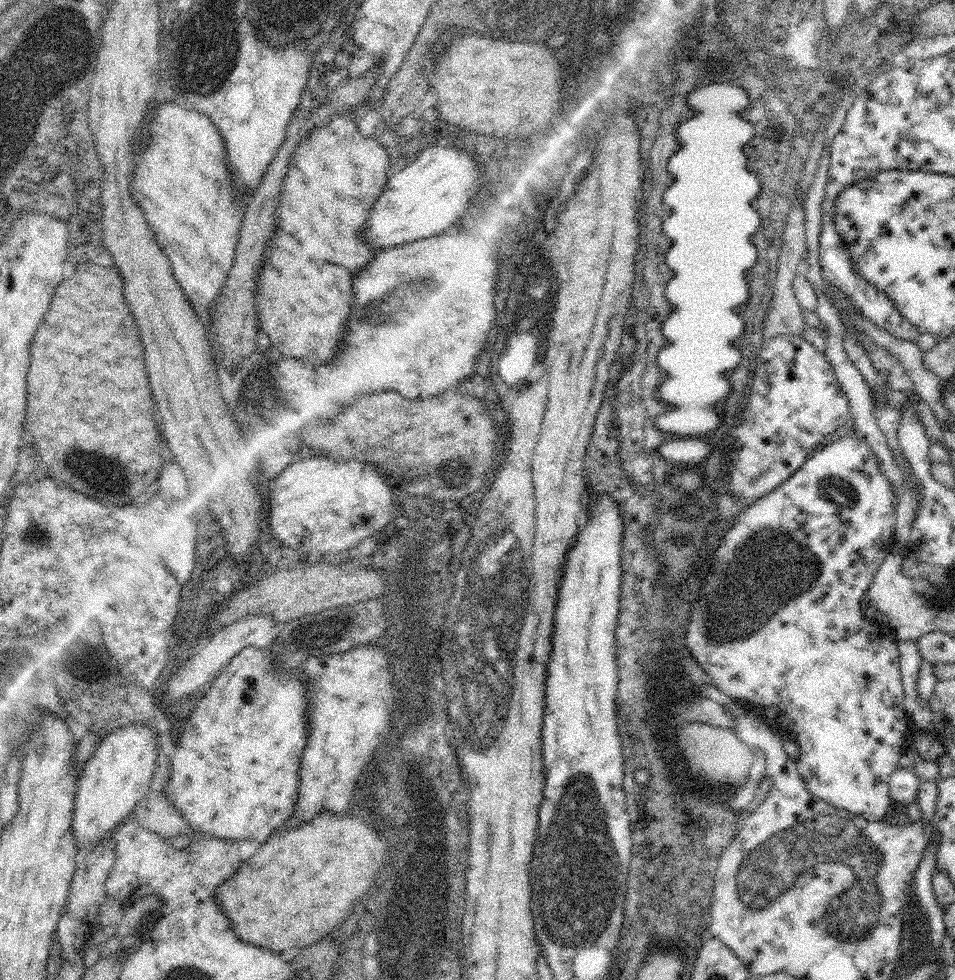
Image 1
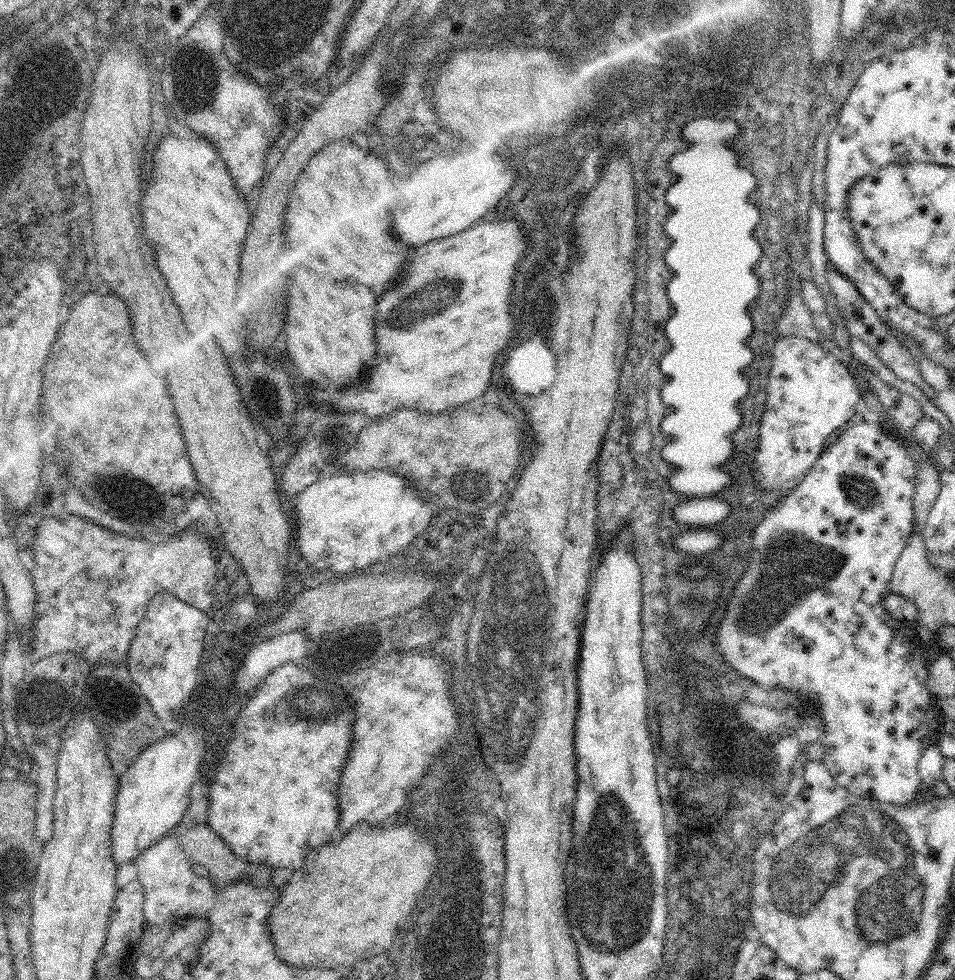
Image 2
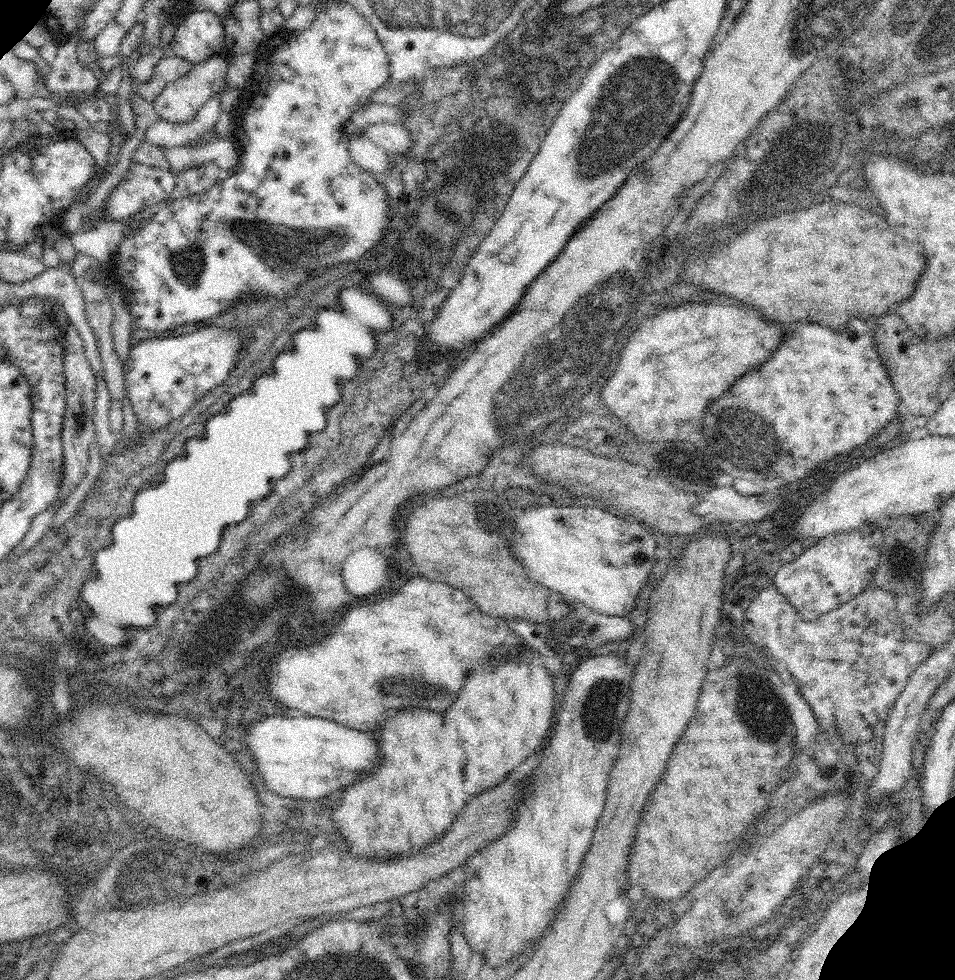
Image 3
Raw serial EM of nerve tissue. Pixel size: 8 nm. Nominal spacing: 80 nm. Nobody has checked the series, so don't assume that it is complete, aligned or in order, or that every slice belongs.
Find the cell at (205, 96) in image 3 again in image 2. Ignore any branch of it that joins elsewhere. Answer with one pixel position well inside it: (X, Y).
(939, 605)

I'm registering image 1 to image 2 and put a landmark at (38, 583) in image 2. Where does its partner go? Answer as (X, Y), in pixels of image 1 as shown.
(10, 556)

